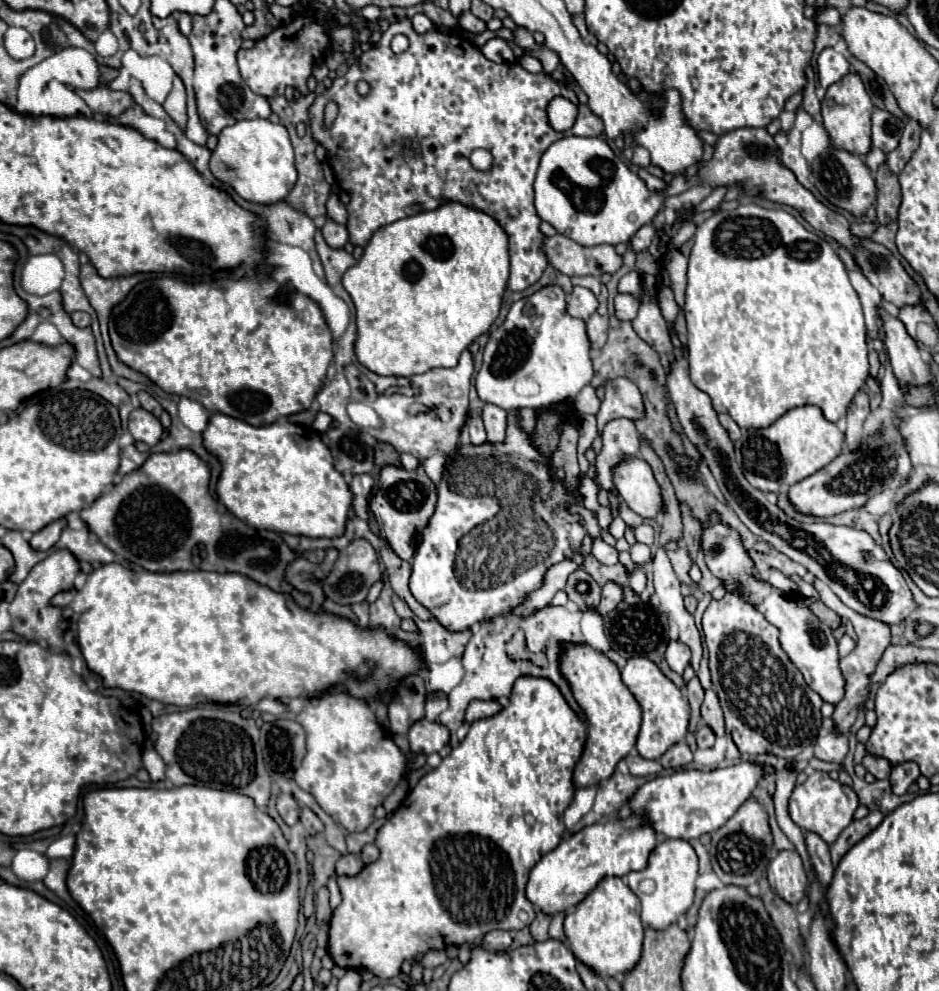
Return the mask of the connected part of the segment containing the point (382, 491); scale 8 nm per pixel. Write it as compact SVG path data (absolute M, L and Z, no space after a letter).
M394 465L384 467L380 473L380 481L374 489L370 509L380 525L382 535L386 537L386 541L390 543L394 553L400 559L410 561L414 557L414 549L418 547L418 543L414 543L416 535L418 535L418 531L422 533L422 529L426 529L426 525L436 509L434 483L428 479L422 465L414 473L408 473L404 467L394 467Z

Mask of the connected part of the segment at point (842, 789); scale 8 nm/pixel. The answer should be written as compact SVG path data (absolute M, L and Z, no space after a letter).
M814 771L812 775L808 775L806 783L798 785L792 791L790 801L788 801L790 819L802 831L812 831L812 833L820 835L828 845L832 845L836 841L836 837L842 833L842 829L846 825L850 825L856 807L858 807L858 797L856 797L854 789L848 785L842 785L840 781L832 781L828 777L828 773L824 773L824 771Z

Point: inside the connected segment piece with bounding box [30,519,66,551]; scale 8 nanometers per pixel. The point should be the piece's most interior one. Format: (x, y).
(44, 540)

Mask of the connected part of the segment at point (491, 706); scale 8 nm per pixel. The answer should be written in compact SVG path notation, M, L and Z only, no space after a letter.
M472 701L466 709L466 721L474 723L478 719L484 717L492 717L502 709L502 705L498 705L498 701Z

